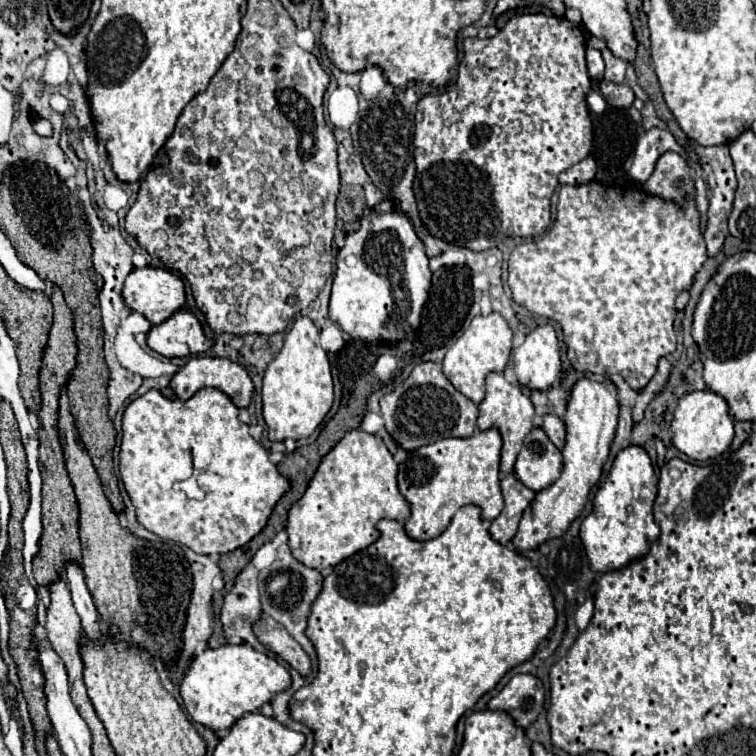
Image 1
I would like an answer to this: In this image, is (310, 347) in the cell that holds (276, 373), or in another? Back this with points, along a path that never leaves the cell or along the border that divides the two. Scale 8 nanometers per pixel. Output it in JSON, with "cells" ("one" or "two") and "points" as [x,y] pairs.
{"cells":"one","points":[[271,371]]}

